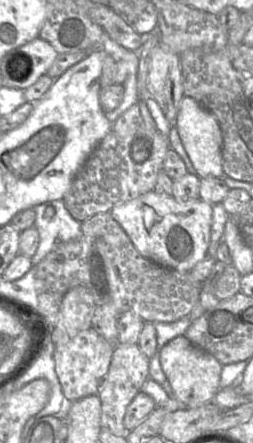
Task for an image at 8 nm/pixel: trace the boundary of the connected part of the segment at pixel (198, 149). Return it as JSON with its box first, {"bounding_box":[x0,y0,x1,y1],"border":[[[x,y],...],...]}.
{"bounding_box":[175,95,225,178],"border":[[[184,95],[175,122],[183,146],[200,178],[225,175],[222,166],[222,130],[218,120],[194,98]]]}

